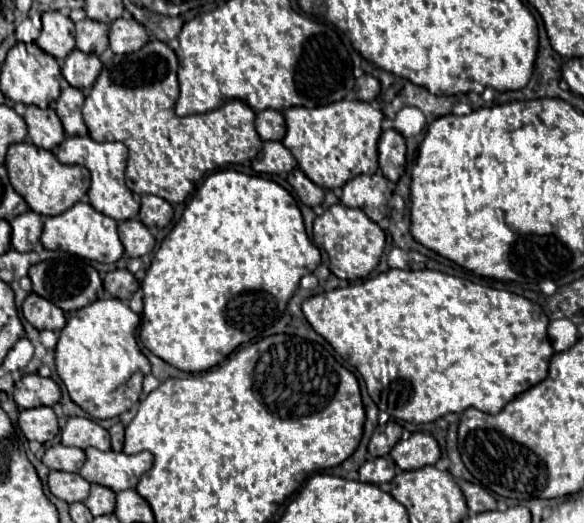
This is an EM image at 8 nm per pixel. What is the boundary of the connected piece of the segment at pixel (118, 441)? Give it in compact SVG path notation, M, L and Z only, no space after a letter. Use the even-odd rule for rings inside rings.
M118 422L108 432L110 432L110 438L112 438L112 450L120 452L124 448L124 424Z

